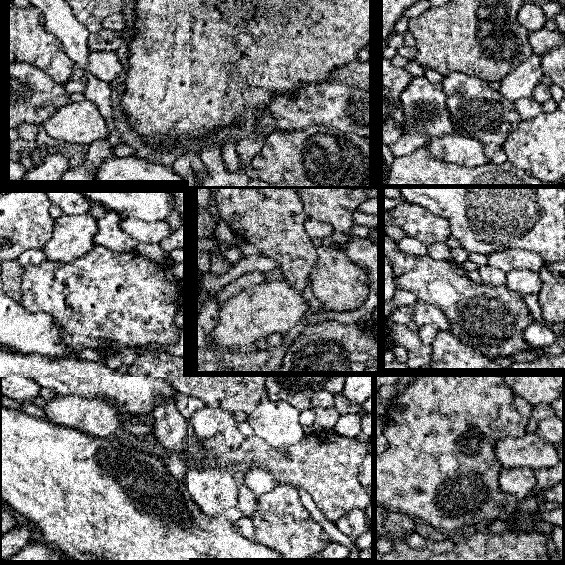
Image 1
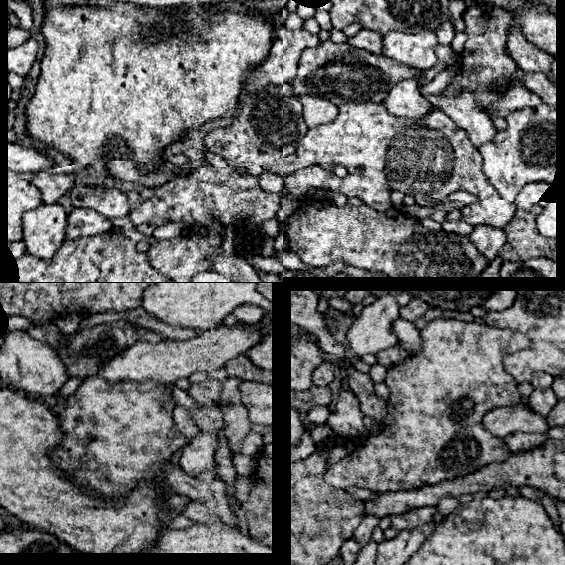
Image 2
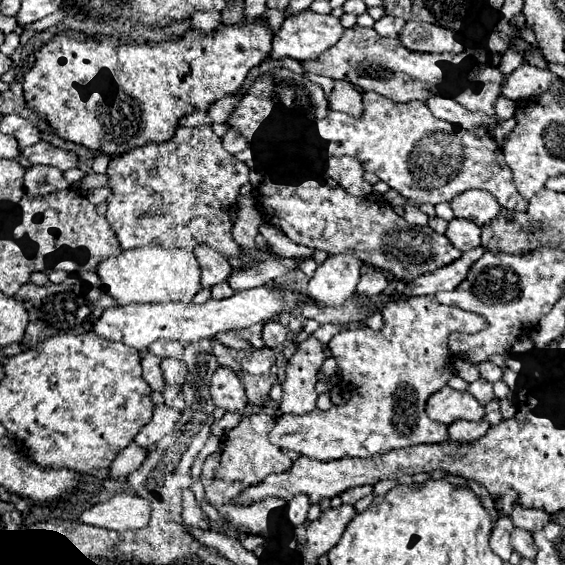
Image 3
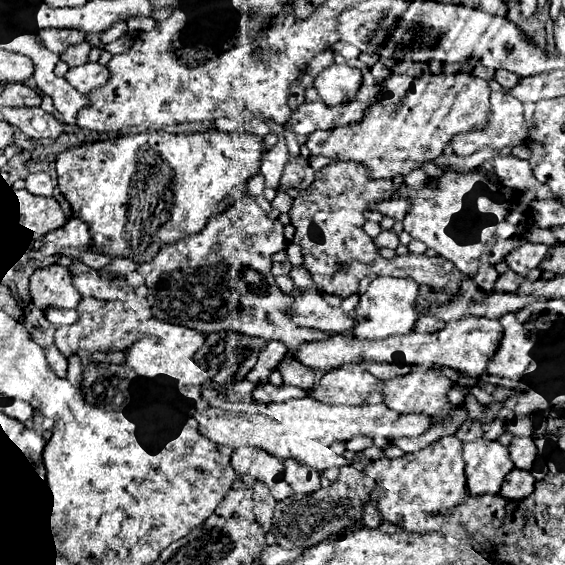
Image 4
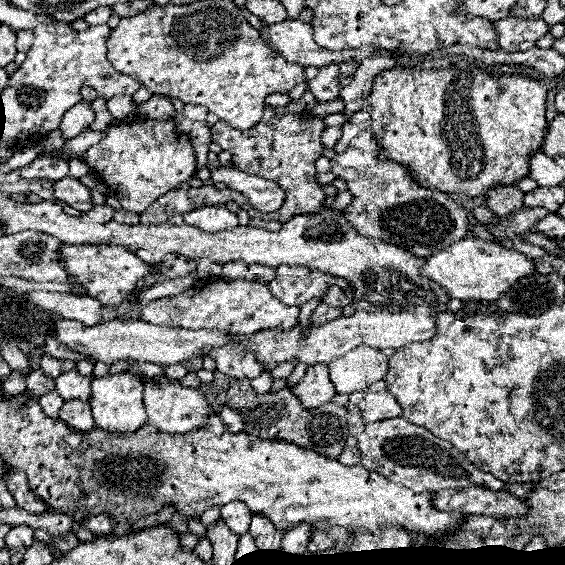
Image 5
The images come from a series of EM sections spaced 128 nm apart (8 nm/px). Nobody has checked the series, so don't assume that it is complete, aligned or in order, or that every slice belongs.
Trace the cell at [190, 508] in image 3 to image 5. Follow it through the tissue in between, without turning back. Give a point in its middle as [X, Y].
[294, 542]

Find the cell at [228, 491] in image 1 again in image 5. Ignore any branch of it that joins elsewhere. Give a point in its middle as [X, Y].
[375, 406]

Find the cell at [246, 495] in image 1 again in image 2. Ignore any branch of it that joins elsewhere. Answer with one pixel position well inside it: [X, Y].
[245, 466]

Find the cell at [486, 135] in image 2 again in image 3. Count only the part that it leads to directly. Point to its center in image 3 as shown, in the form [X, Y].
[370, 62]

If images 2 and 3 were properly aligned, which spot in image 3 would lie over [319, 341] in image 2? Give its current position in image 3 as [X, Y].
[273, 304]

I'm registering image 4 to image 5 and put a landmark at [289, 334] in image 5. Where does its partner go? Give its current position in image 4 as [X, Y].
[299, 415]

